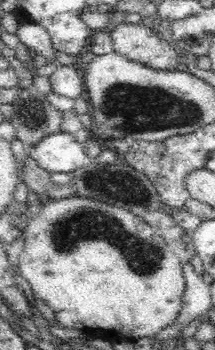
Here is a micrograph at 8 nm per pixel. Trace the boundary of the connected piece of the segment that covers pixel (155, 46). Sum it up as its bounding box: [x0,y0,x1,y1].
[109,22,181,71]

